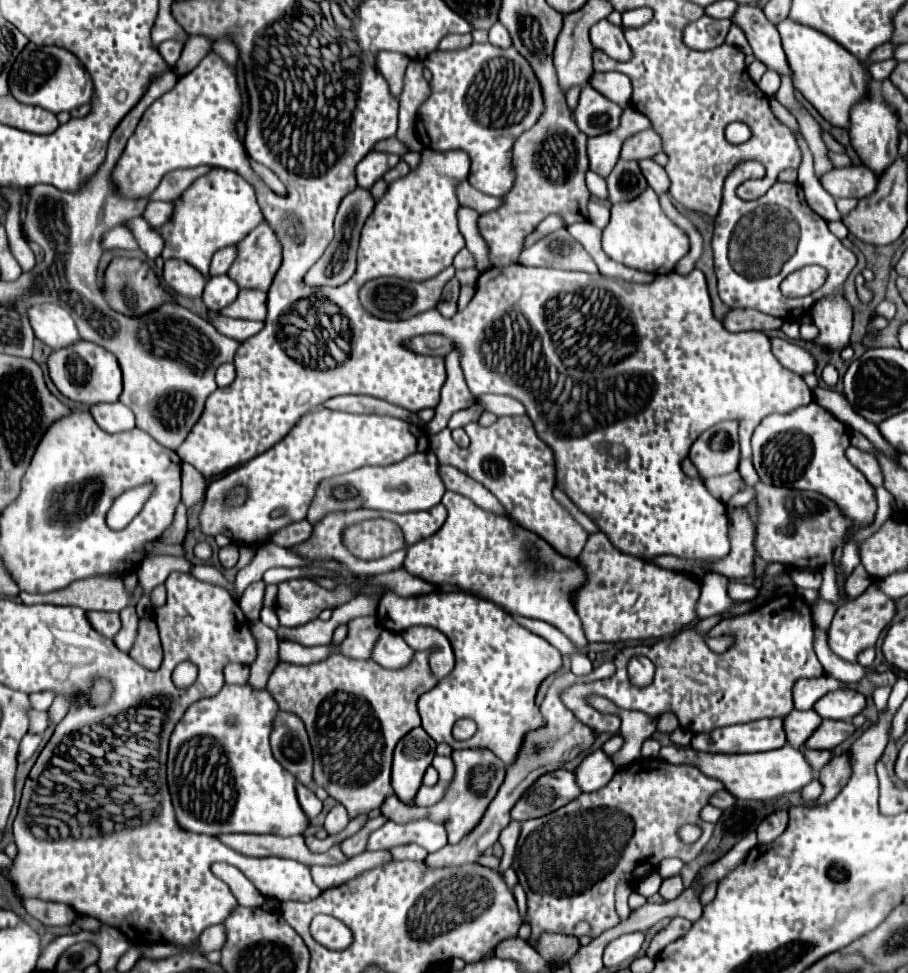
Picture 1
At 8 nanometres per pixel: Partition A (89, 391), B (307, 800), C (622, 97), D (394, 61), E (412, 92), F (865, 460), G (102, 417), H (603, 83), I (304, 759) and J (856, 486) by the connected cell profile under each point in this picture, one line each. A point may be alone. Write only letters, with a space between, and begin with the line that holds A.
A
B
C H
D
E
F
G
I
J

